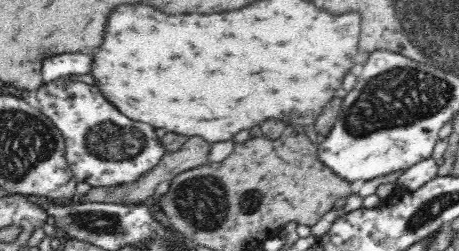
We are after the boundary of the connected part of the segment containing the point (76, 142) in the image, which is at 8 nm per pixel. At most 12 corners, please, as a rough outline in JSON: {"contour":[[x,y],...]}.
{"contour":[[84,82],[37,90],[77,182],[136,182],[156,130]]}

